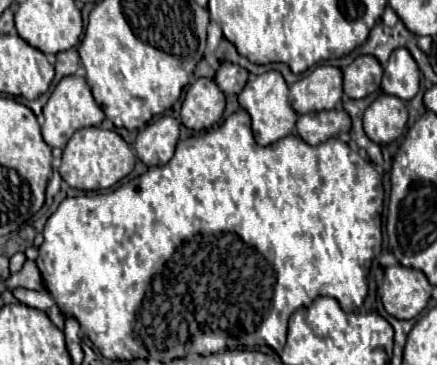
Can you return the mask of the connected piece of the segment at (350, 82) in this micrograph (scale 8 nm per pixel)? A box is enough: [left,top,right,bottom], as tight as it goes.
[344,55,384,99]

